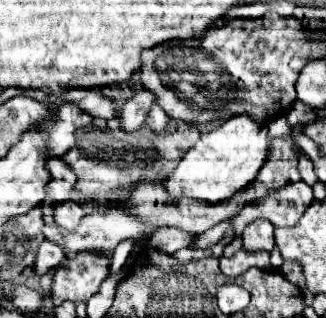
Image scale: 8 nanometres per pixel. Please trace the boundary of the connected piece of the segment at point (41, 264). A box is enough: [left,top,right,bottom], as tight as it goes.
[35,241,65,277]

